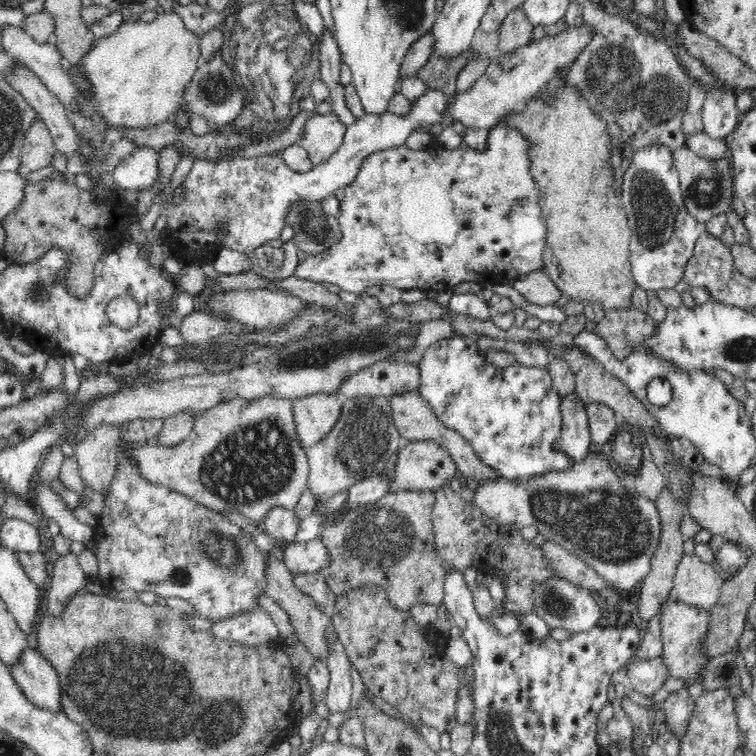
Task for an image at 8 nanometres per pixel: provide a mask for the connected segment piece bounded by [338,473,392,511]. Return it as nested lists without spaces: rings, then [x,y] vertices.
[[[378,474],[368,476],[353,484],[348,492],[346,502],[338,511],[348,508],[358,508],[364,504],[375,503],[389,492],[389,482],[392,475]]]

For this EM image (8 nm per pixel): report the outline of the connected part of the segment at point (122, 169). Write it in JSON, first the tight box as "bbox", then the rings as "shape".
{"bbox":[113,146,158,191],"shape":[[[146,146],[124,156],[113,170],[118,188],[141,191],[152,186],[157,181],[158,157],[158,150]]]}

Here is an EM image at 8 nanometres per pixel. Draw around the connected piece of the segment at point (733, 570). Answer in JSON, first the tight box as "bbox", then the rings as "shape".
{"bbox":[708,535,750,576],"shape":[[[713,535],[708,543],[713,551],[716,565],[730,576],[735,575],[750,557],[739,544],[730,542],[720,535]]]}

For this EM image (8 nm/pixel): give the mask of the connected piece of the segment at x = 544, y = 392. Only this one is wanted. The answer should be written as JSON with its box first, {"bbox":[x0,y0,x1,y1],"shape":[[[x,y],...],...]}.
{"bbox":[416,336,576,481],"shape":[[[456,336],[433,343],[416,364],[420,371],[417,393],[432,407],[436,418],[471,443],[478,459],[486,467],[497,471],[500,477],[516,481],[550,472],[576,472],[576,461],[556,446],[563,425],[561,396],[554,388],[547,368],[517,363],[496,367],[480,353],[477,342],[471,336]]]}

